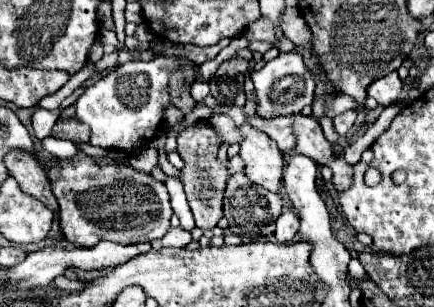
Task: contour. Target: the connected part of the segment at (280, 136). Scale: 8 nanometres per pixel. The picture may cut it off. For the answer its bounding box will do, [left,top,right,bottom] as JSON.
[257,116,295,154]

